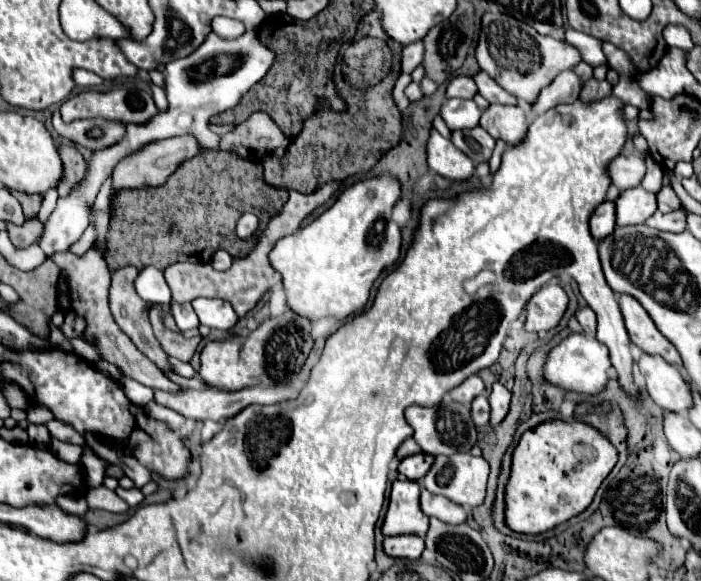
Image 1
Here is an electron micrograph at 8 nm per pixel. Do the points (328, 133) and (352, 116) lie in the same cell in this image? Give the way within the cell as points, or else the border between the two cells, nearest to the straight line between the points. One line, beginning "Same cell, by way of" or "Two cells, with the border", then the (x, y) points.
Same cell, by way of (343, 128)

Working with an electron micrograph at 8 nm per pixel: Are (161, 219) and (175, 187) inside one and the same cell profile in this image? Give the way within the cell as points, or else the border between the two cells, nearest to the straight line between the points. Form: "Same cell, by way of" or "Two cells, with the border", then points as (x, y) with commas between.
Same cell, by way of (164, 203)

